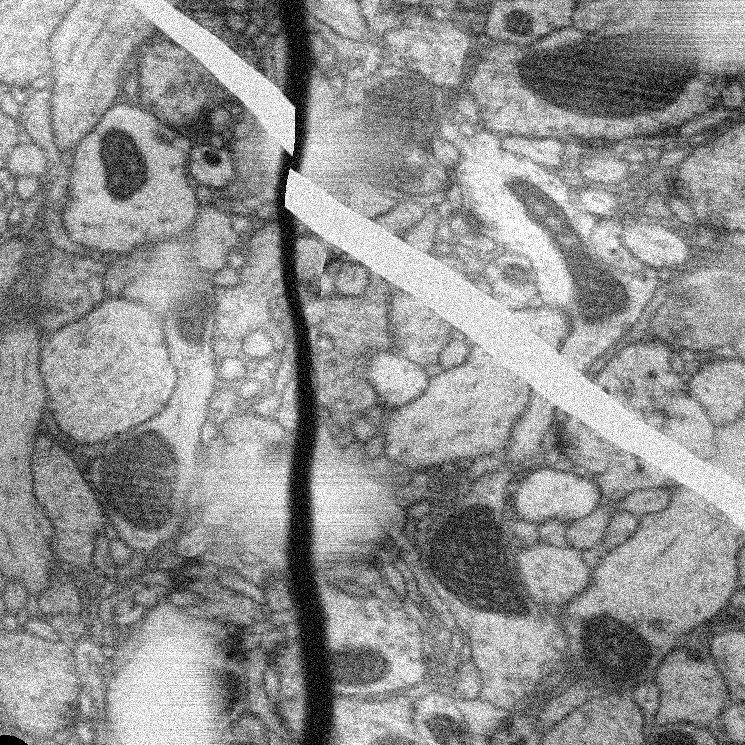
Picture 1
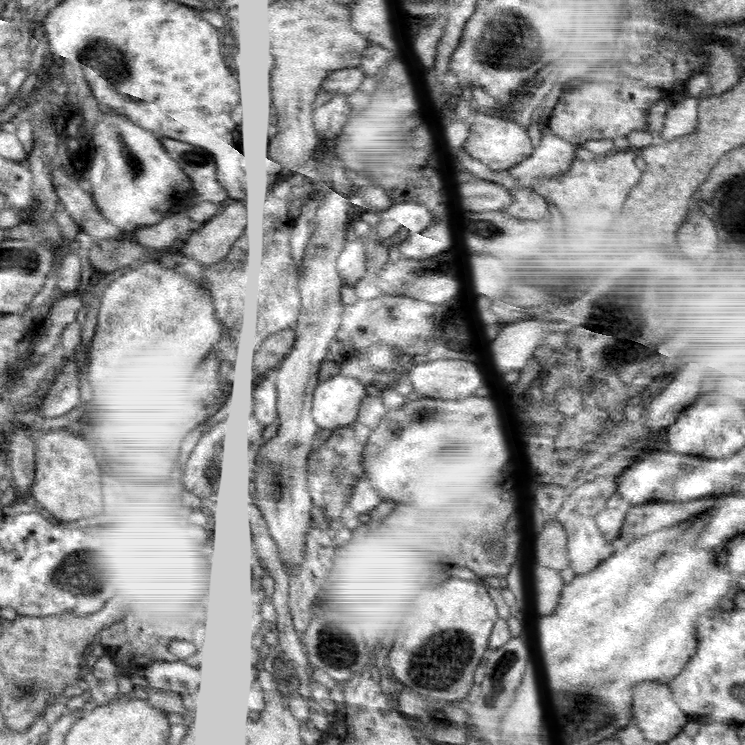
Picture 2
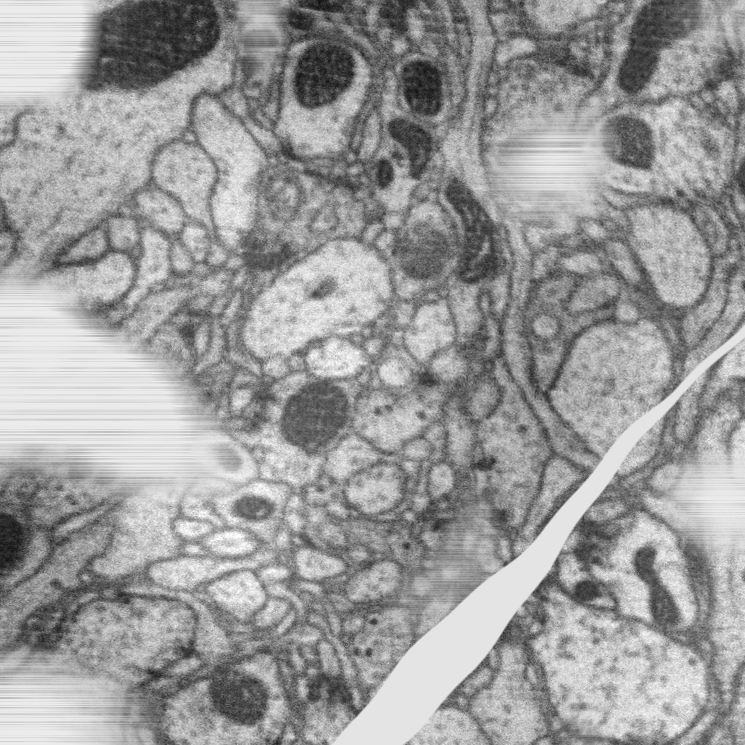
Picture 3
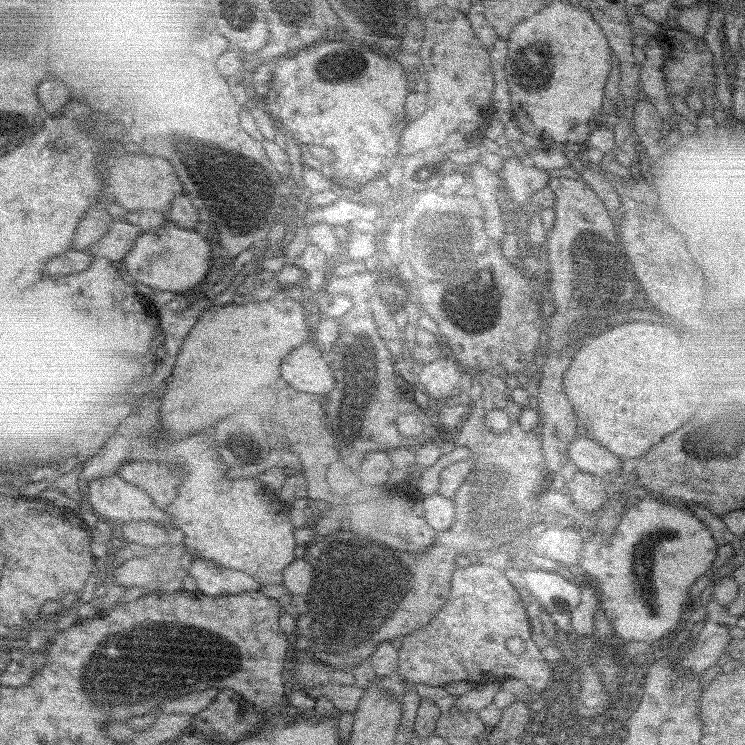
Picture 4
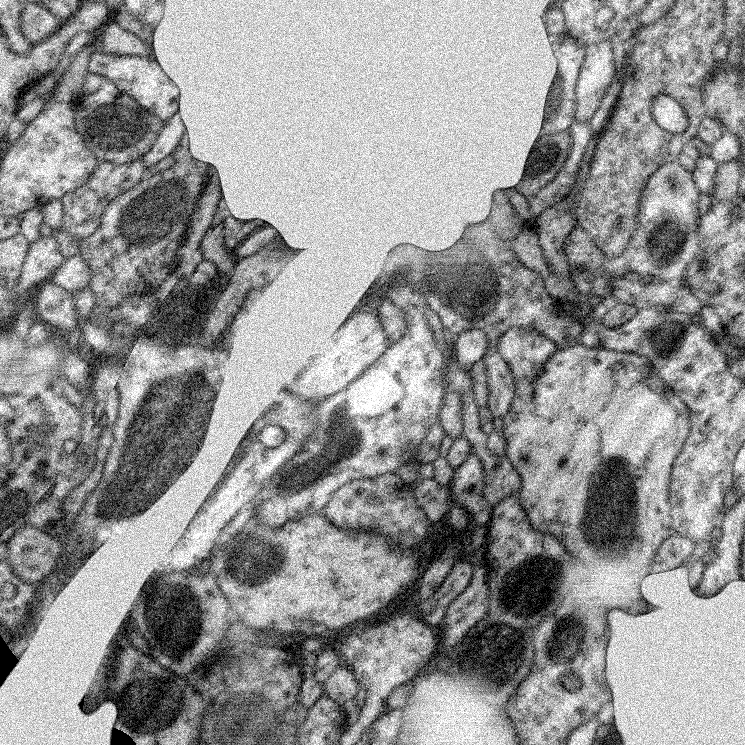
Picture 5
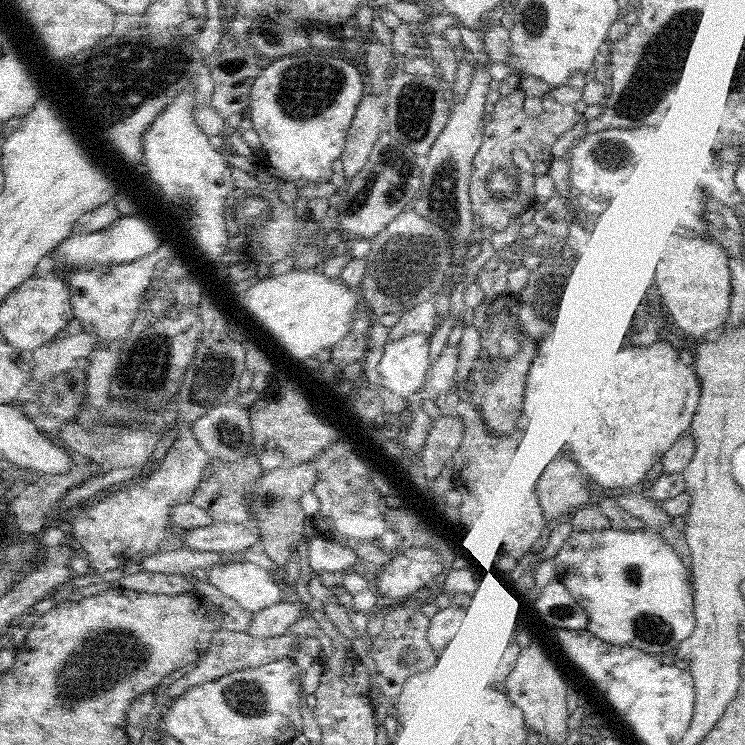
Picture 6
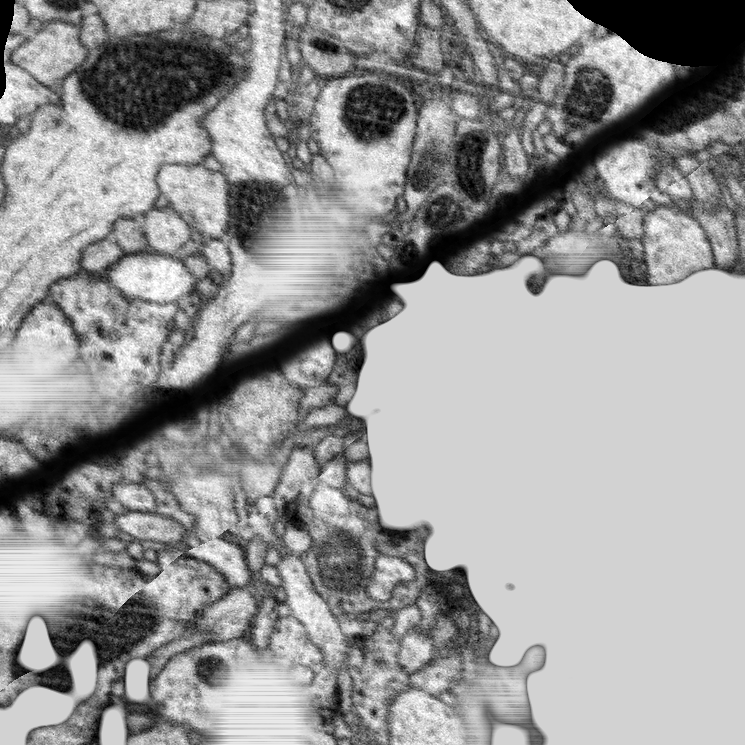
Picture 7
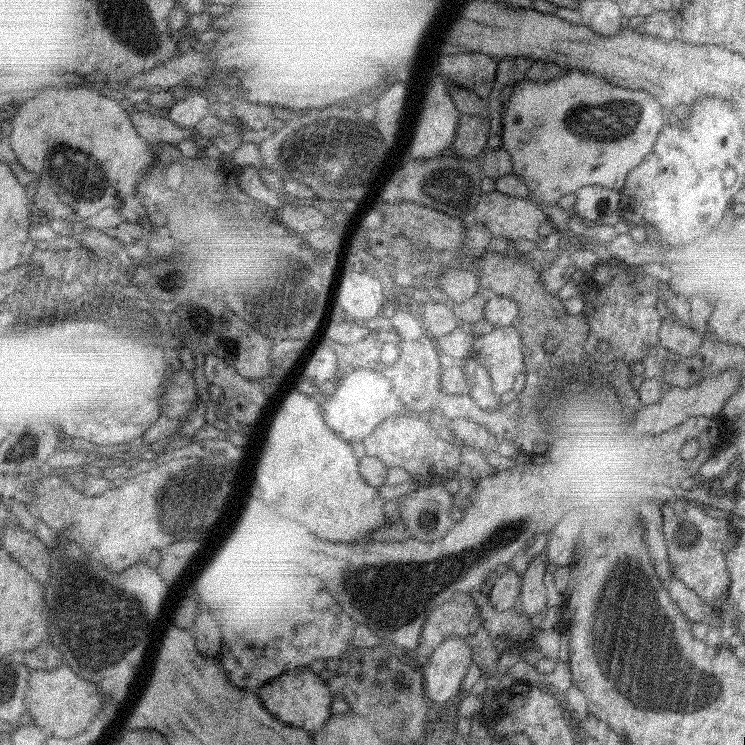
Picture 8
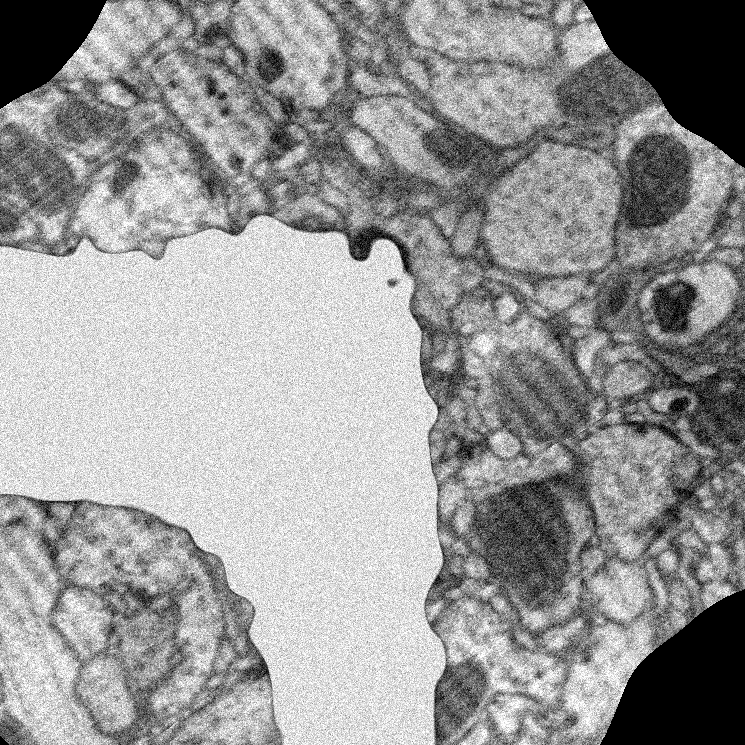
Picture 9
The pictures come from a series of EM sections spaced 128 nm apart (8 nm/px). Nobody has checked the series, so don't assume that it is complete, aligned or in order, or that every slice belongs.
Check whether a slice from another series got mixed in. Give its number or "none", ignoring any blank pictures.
5

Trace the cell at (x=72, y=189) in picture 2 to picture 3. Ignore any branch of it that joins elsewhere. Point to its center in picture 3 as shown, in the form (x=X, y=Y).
(x=660, y=505)

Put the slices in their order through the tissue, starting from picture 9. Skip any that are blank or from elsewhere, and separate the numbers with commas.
9, 4, 1, 8, 7, 6, 3, 2

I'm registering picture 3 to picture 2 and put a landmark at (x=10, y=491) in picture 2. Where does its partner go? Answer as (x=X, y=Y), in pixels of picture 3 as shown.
(x=730, y=231)

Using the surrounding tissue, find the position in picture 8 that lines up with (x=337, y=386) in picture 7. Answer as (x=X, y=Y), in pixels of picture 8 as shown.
(x=394, y=370)

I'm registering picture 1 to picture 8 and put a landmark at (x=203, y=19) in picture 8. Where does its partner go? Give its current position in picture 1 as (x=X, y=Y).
(x=14, y=598)

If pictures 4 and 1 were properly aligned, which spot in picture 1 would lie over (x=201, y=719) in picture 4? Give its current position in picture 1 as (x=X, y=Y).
(x=563, y=17)

